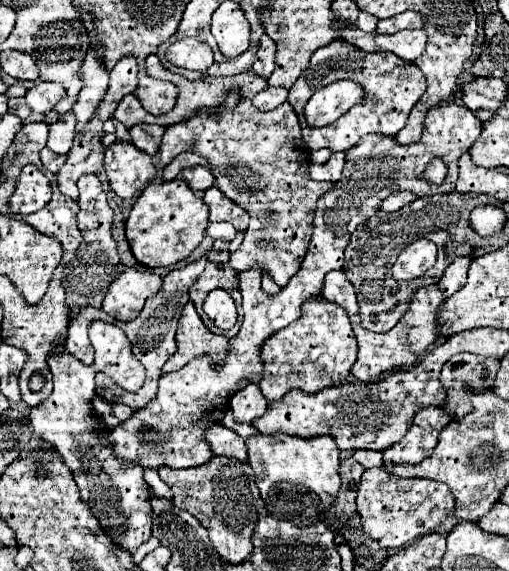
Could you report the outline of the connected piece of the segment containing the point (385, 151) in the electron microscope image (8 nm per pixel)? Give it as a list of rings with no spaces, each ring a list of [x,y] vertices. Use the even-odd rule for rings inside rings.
[[[445,103],[441,107],[431,109],[425,119],[429,119],[429,125],[425,125],[425,133],[419,141],[411,145],[399,145],[395,137],[367,135],[355,145],[355,149],[349,149],[345,153],[343,177],[335,183],[333,189],[329,189],[317,201],[309,251],[301,263],[301,269],[293,275],[293,281],[289,281],[279,295],[267,297],[261,289],[261,269],[249,269],[247,273],[239,273],[244,316],[239,335],[231,339],[231,351],[227,355],[225,365],[221,369],[213,369],[209,357],[199,357],[185,365],[181,371],[163,375],[159,379],[159,391],[155,401],[135,411],[131,419],[121,423],[119,427],[111,429],[113,453],[119,459],[137,461],[143,467],[155,469],[159,465],[205,465],[213,457],[211,447],[207,445],[207,441],[203,441],[207,425],[221,421],[223,413],[227,411],[229,395],[239,383],[239,379],[249,379],[253,383],[261,381],[263,363],[259,353],[263,341],[271,333],[287,327],[297,317],[301,317],[301,305],[307,299],[317,297],[321,293],[323,277],[333,269],[341,269],[343,249],[347,247],[351,233],[361,223],[371,219],[381,207],[381,201],[393,193],[413,191],[415,195],[423,197],[455,189],[457,161],[477,141],[481,133],[481,121],[467,107],[455,103]],[[437,157],[449,167],[447,179],[441,185],[433,185],[423,179],[425,167]]]

